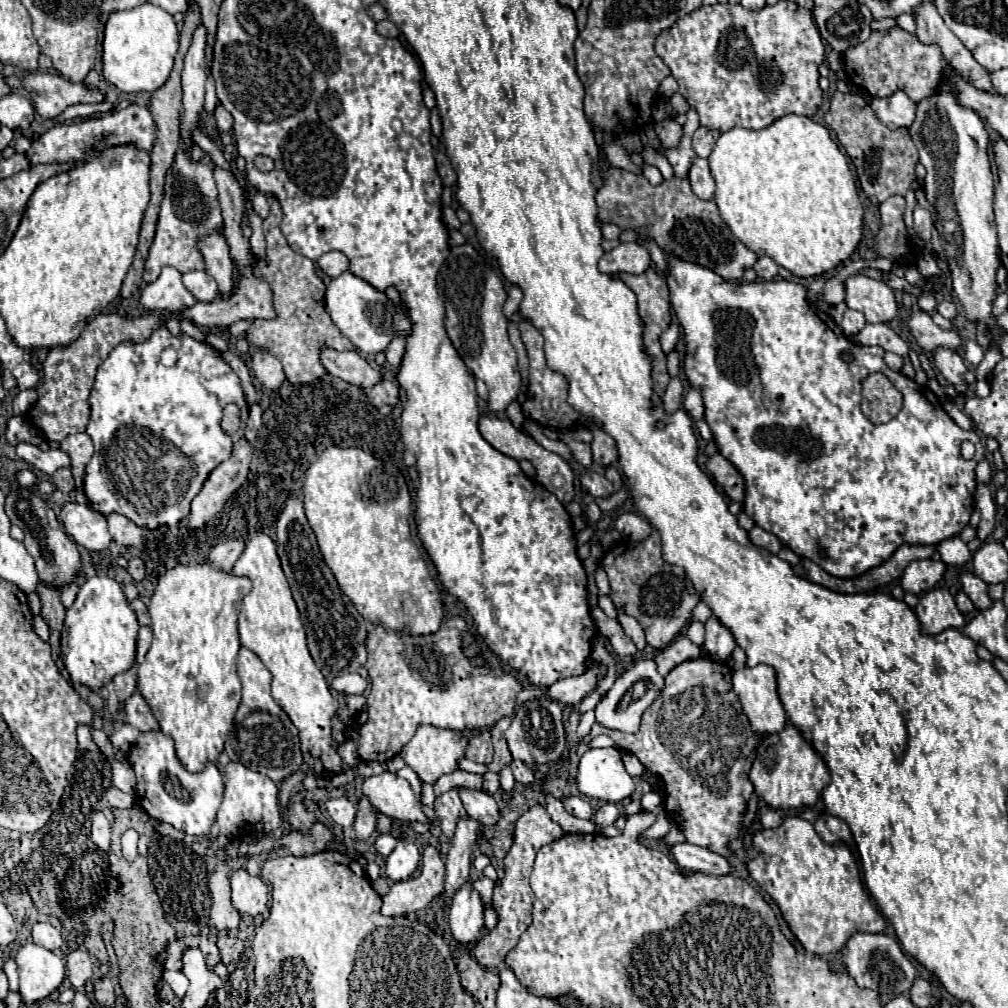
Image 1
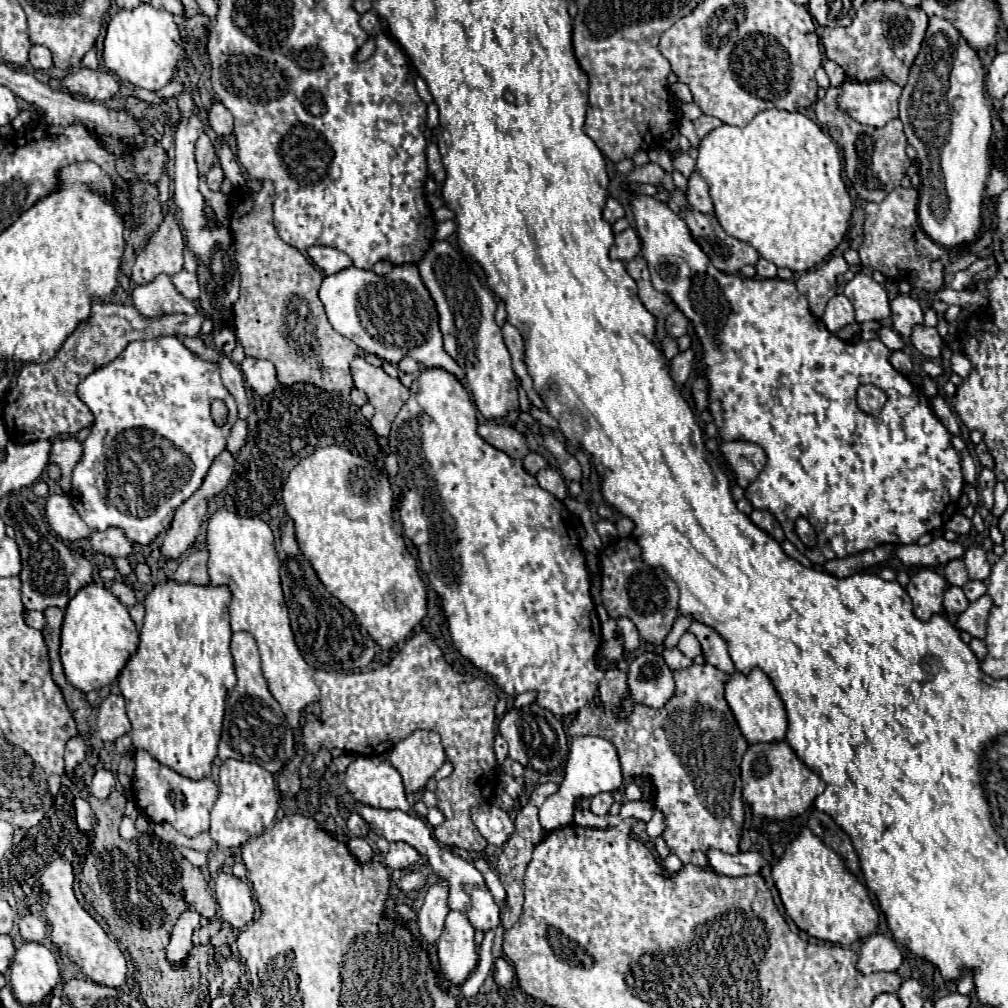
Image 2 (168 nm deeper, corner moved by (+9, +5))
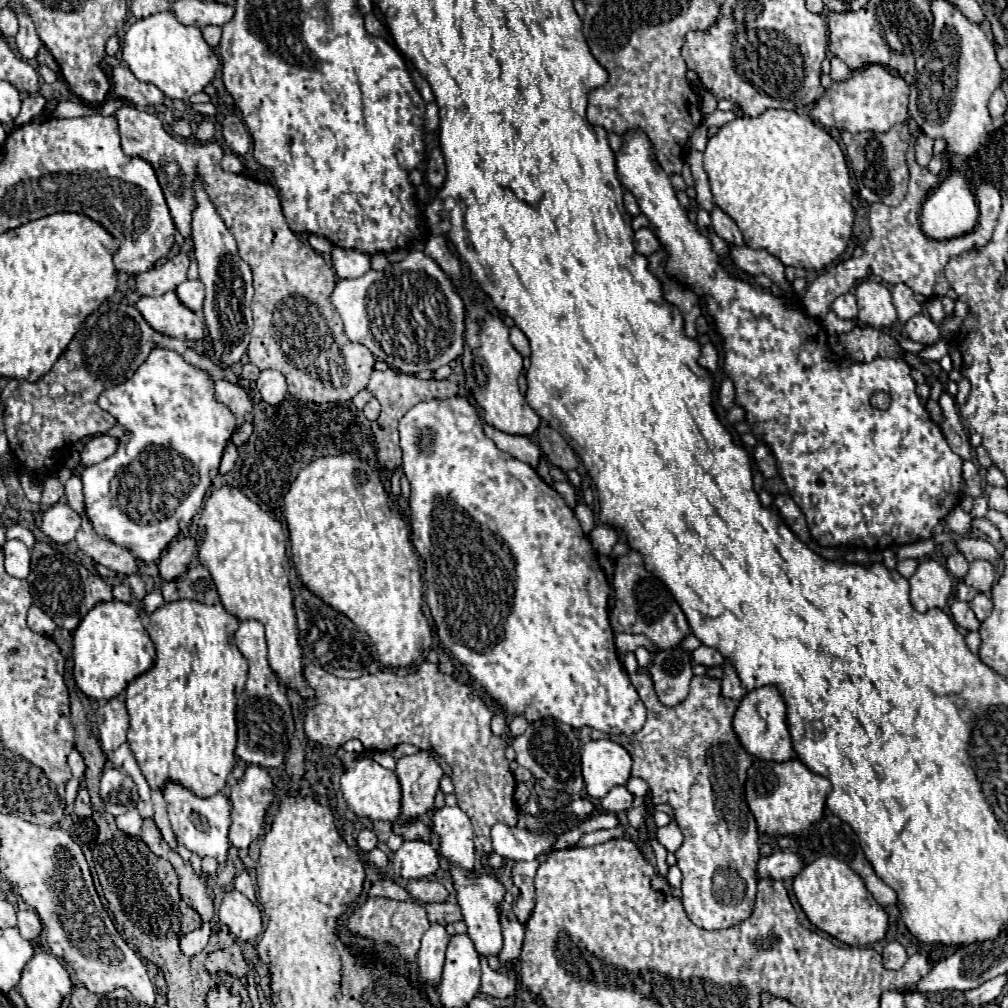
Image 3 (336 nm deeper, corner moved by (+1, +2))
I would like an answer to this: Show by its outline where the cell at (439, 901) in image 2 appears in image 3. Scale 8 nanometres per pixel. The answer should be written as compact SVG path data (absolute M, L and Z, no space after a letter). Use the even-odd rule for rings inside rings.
M434 922L422 936L422 946L418 952L418 974L422 982L438 984L444 966L444 952L448 946L446 926Z

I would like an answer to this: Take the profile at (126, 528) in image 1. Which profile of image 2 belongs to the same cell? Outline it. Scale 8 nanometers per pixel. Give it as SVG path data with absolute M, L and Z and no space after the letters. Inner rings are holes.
M108 529L104 533L94 531L88 541L96 553L102 553L110 559L128 557L132 553L132 543L124 537L124 533L120 533L120 529Z

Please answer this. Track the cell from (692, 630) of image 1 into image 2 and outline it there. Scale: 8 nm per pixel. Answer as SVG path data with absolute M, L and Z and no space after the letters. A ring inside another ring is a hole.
M684 633L684 635L680 637L680 641L678 641L676 647L678 647L686 657L690 657L690 659L702 655L702 647L700 647L698 639L696 639L692 633Z

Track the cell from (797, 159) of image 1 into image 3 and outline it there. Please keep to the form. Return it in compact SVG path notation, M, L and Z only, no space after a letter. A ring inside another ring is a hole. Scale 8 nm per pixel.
M766 110L758 118L742 116L732 120L708 140L704 170L710 178L714 204L738 224L746 246L762 248L784 266L804 270L822 270L846 250L854 224L850 172L838 142L810 116L788 110Z

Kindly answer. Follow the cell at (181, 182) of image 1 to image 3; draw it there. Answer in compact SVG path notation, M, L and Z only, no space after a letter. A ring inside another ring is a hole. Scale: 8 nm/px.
M178 252L174 258L166 260L160 268L150 268L136 276L136 288L142 296L162 296L174 290L186 280L190 258L186 252Z

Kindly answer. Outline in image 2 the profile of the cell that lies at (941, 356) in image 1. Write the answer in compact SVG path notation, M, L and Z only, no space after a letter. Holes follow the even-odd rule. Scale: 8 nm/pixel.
M916 325L910 333L910 341L914 347L924 355L924 357L940 357L942 351L942 337L938 335L936 327L926 327L926 325Z

